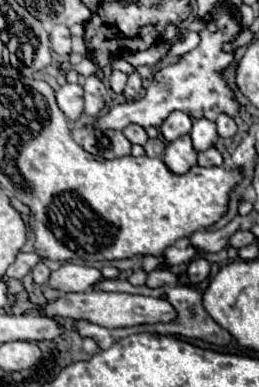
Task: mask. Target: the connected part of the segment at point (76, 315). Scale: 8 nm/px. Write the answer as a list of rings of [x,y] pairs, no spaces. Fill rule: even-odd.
[[[88,291],[88,293],[66,293],[56,301],[48,303],[44,313],[48,317],[60,315],[70,319],[88,319],[100,327],[130,327],[142,323],[168,323],[176,319],[176,311],[164,299],[144,297],[144,295],[128,295],[128,293],[104,293],[104,291]]]

